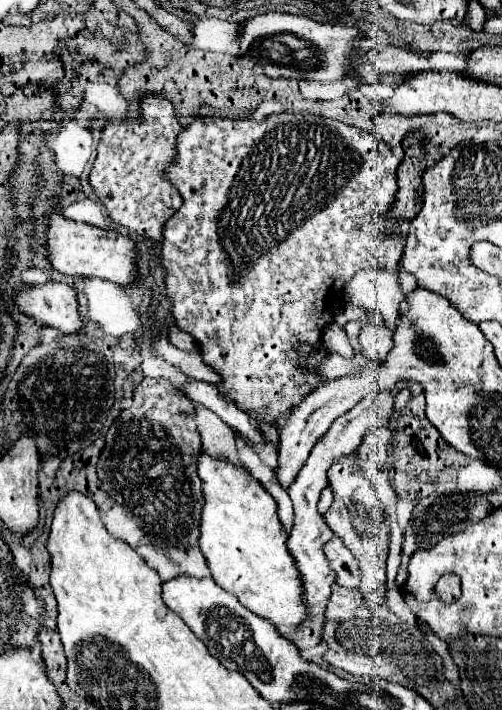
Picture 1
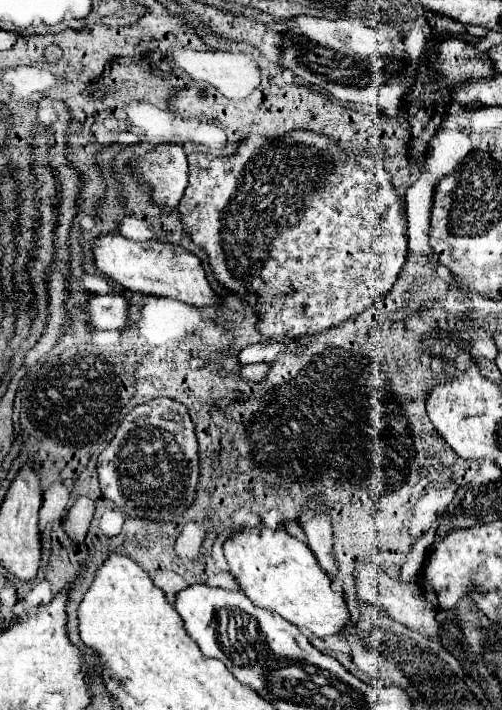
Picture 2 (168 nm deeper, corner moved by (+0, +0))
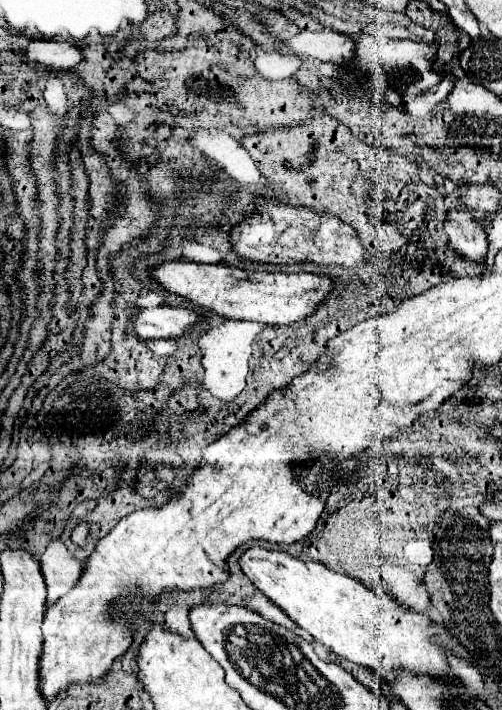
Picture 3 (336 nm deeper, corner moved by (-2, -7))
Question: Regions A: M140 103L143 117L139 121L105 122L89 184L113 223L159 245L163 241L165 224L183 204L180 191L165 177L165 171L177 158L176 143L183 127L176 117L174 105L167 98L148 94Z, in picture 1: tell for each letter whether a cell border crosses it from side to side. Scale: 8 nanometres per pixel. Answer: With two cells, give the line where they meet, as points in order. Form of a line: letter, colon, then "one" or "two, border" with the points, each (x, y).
A: one

